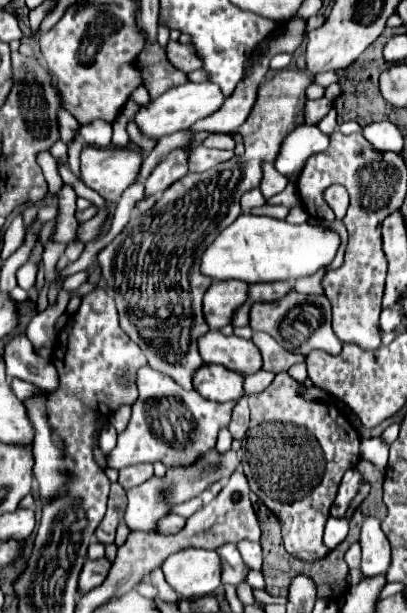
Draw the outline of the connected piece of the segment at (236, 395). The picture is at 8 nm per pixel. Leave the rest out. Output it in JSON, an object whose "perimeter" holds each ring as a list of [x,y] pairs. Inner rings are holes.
{"perimeter":[[[203,364],[193,378],[195,390],[203,394],[203,398],[215,402],[229,402],[243,398],[245,396],[243,380],[245,378],[241,374],[231,372],[225,366],[217,364]]]}

